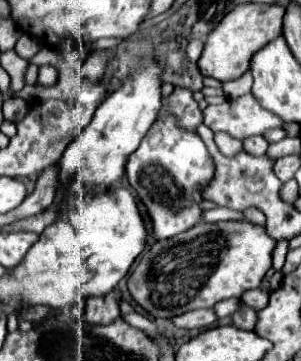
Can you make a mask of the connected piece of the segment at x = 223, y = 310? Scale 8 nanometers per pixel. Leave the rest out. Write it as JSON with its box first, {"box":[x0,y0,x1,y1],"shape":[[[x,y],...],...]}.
{"box":[214,299,242,317],"shape":[[[228,299],[228,301],[220,301],[214,305],[214,311],[218,317],[232,317],[232,313],[240,307],[242,299]]]}

